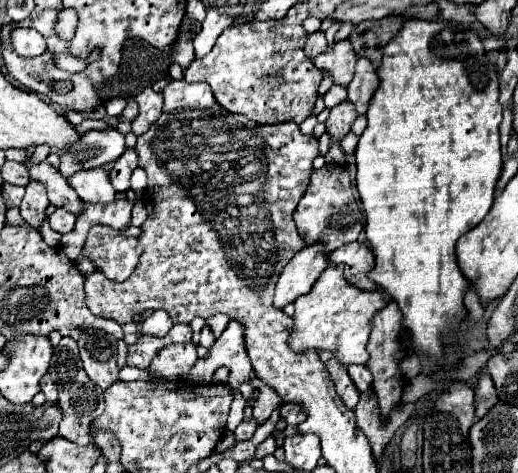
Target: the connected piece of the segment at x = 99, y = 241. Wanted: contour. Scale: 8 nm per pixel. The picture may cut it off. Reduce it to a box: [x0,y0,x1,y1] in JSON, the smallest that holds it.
[84,224,142,282]

